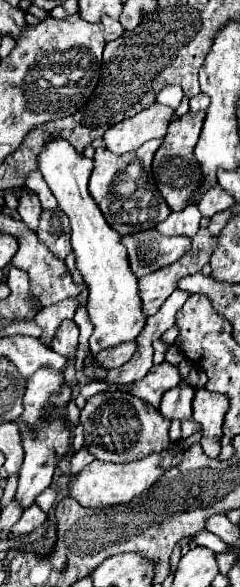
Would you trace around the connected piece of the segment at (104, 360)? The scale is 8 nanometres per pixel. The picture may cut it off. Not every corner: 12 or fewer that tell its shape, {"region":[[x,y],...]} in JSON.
{"region":[[136,340],[130,344],[102,350],[96,358],[102,366],[118,368],[138,350]]}

